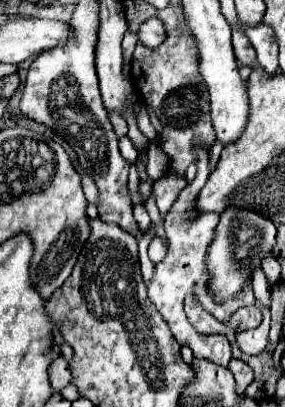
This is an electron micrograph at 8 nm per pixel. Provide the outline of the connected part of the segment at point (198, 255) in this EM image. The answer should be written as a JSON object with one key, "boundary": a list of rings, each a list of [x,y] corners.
{"boundary":[[[204,150],[204,154],[200,154],[200,158],[198,158],[198,174],[196,174],[194,182],[188,184],[180,192],[178,200],[174,202],[174,206],[166,214],[164,230],[166,230],[166,238],[170,242],[170,250],[168,250],[166,258],[160,264],[156,264],[154,278],[152,278],[152,284],[148,288],[148,298],[152,300],[152,304],[156,306],[156,310],[166,320],[166,324],[172,330],[174,338],[178,340],[178,344],[192,348],[194,358],[198,358],[198,360],[210,360],[210,362],[214,362],[218,366],[228,366],[228,362],[232,360],[232,346],[230,346],[228,338],[226,336],[202,336],[202,334],[198,334],[190,326],[190,322],[188,322],[188,318],[184,314],[184,298],[188,294],[194,294],[196,300],[204,306],[204,310],[212,312],[214,316],[230,316],[238,308],[250,306],[250,304],[259,305],[260,307],[262,305],[255,298],[251,281],[244,286],[242,296],[236,298],[236,300],[214,304],[212,298],[208,298],[208,290],[206,290],[208,272],[204,268],[204,254],[206,254],[208,242],[212,240],[212,234],[214,234],[214,228],[216,228],[216,222],[218,222],[218,214],[216,212],[202,212],[202,210],[196,208],[196,198],[200,196],[200,190],[204,188],[208,176],[210,176],[208,152]]]}

